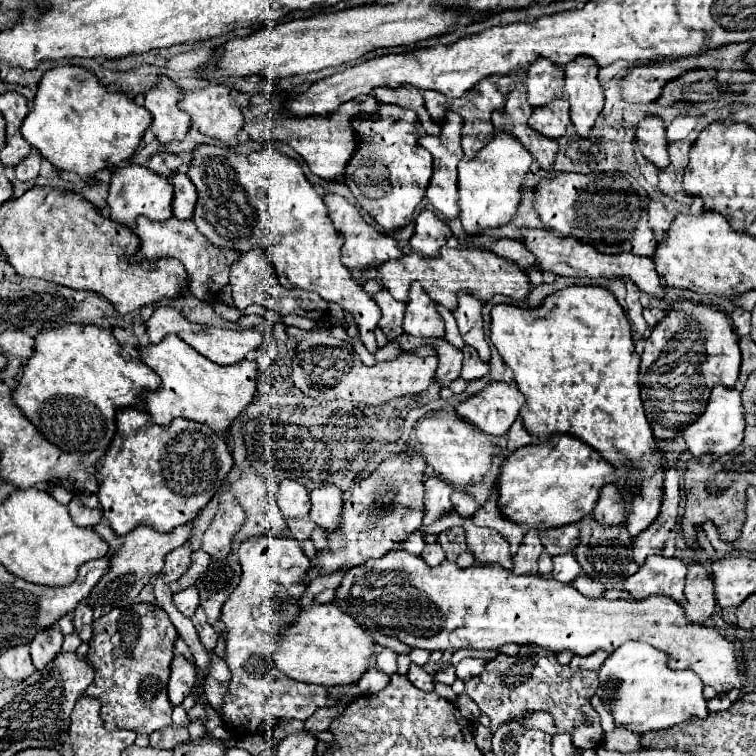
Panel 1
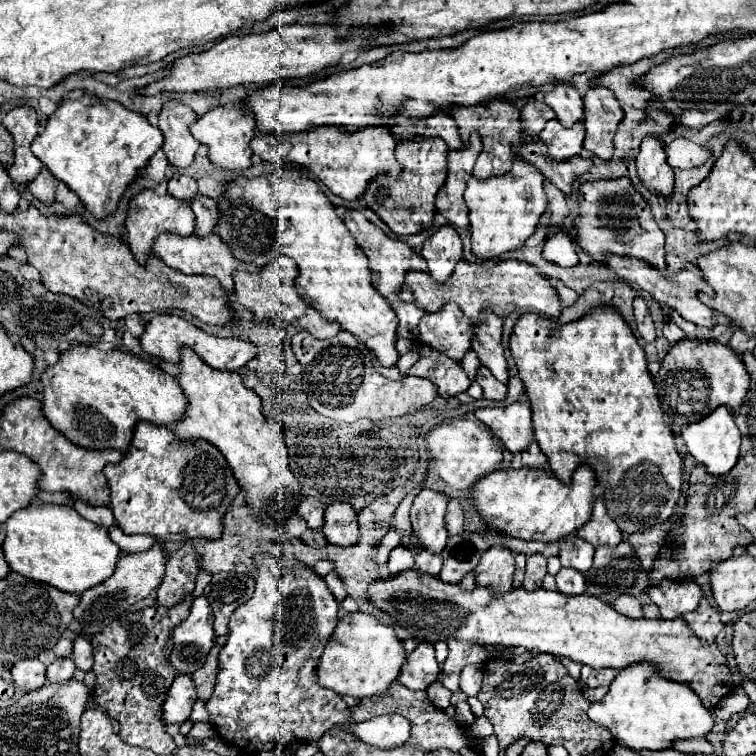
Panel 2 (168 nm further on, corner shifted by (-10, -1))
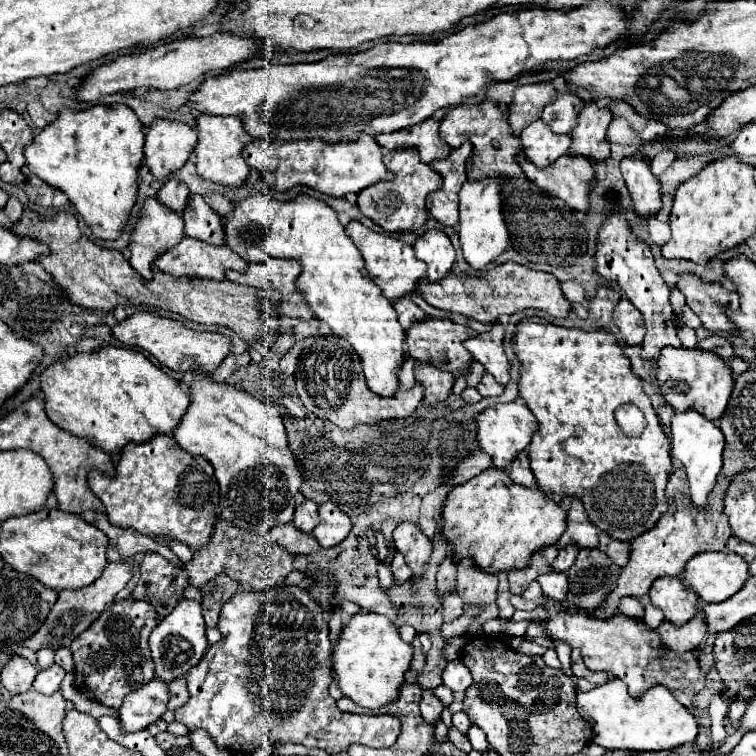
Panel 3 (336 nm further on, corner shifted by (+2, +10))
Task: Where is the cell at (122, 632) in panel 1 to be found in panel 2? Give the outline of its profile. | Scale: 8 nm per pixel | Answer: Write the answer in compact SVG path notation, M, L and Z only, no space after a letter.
M162 605L146 607L130 613L126 619L112 621L102 633L92 637L92 671L96 675L94 701L120 721L122 741L150 749L156 755L172 755L176 749L174 739L164 731L164 723L156 723L156 711L160 711L160 703L164 701L164 695L168 695L168 687L176 677L176 669L168 663L162 651L170 641L174 627L188 617L188 609L188 605L176 605L172 609Z

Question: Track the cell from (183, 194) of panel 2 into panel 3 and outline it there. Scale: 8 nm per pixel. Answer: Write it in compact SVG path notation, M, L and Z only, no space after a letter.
M174 178L166 180L164 186L158 192L158 200L162 204L166 204L168 208L172 208L174 212L178 212L178 214L184 210L188 196L190 196L188 186L184 182L180 182L180 180L174 180Z

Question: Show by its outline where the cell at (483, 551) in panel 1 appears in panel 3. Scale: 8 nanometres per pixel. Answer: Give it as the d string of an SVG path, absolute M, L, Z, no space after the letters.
M472 560L458 562L456 590L466 604L486 604L486 608L476 616L476 620L468 628L468 634L476 634L482 630L482 624L486 620L498 616L498 606L496 606L498 578L496 578L496 574L480 572L476 568L476 564L470 564L470 562Z

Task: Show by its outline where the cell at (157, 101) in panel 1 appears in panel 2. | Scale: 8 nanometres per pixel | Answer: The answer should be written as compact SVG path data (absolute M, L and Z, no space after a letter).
M166 101L158 117L158 129L164 135L162 151L168 157L170 165L178 169L190 167L200 147L190 133L190 125L196 119L196 113L178 101Z

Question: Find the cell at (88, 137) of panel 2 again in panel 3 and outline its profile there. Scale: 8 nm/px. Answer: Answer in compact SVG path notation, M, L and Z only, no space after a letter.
M98 104L88 110L70 110L62 108L54 122L50 122L38 136L34 136L32 144L24 150L28 168L42 178L46 184L62 190L70 202L76 206L84 222L90 226L94 236L104 240L118 238L120 230L128 220L128 212L136 202L138 190L138 168L144 158L144 130L142 122L134 114L134 110L126 104L106 106Z

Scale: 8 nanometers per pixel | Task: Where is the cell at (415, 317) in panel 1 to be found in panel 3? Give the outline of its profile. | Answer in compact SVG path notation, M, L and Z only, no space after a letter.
M426 316L424 320L418 320L416 324L412 324L412 328L406 330L408 354L418 362L430 362L440 370L446 370L446 372L452 372L454 376L460 376L472 360L472 356L468 354L468 350L464 348L462 342L474 334L476 332L468 324L458 324L458 322L452 322L448 318Z

